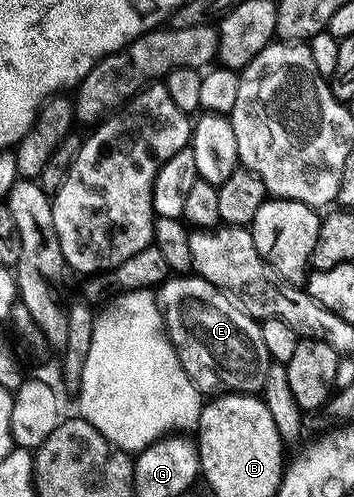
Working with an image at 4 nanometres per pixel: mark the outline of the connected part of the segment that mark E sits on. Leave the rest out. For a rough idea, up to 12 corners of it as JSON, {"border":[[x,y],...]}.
{"border":[[212,282],[156,292],[188,378],[258,394],[272,367],[259,321]]}

